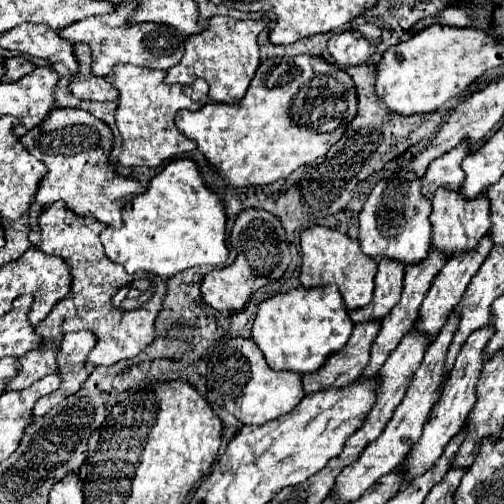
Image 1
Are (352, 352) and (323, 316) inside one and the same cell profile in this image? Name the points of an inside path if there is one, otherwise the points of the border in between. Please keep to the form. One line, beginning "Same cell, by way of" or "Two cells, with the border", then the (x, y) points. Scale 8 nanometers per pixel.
Two cells, with the border (302, 376), (307, 373), (314, 373), (319, 367), (323, 366), (323, 363), (327, 362), (327, 359), (333, 353), (342, 349), (351, 338), (354, 326)

